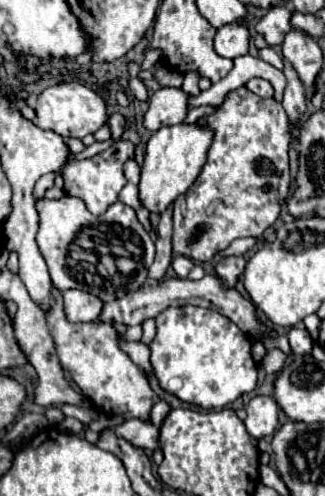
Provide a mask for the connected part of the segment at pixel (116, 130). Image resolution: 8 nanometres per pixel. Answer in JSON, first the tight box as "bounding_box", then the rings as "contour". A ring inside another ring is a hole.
{"bounding_box":[109,112,125,138],"contour":[[[115,112],[111,118],[109,118],[109,126],[111,126],[111,134],[113,138],[121,138],[123,134],[123,126],[125,126],[125,116]]]}

